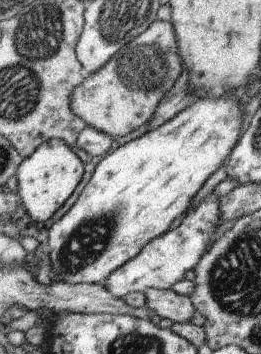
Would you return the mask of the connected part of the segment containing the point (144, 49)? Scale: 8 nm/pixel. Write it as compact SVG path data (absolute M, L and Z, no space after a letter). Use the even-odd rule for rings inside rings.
M155 19L149 28L86 79L72 92L70 109L87 126L118 139L151 120L161 98L175 86L183 72L177 38L171 22Z

